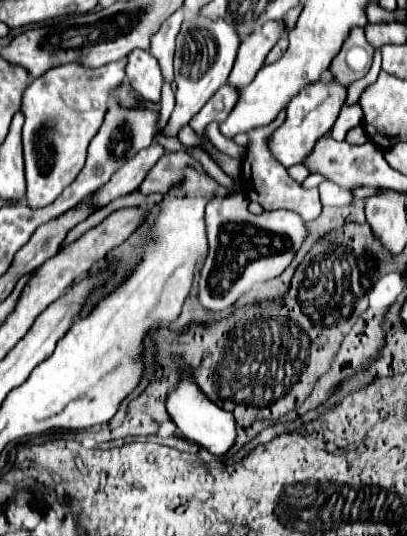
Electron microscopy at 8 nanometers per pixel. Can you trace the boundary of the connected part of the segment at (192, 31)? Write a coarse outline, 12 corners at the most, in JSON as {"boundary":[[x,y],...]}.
{"boundary":[[222,18],[184,20],[174,58],[178,134],[226,84],[240,38]]}

